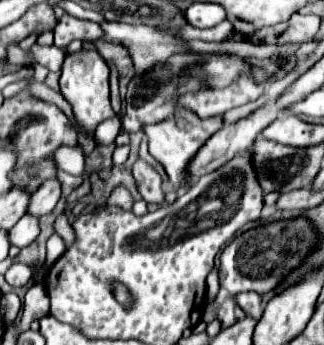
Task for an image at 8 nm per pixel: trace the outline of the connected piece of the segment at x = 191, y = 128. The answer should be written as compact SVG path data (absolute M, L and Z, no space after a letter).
M178 109L174 117L164 119L156 125L144 125L144 131L150 139L150 155L162 163L162 167L166 169L170 183L174 187L176 193L186 191L194 177L188 173L188 165L192 163L192 157L196 157L196 153L202 149L202 145L222 127L222 117L210 117L210 119L200 119L196 117L192 111L186 109Z

